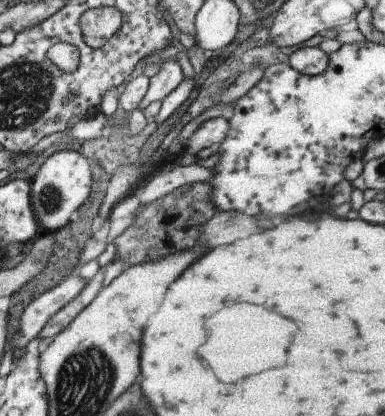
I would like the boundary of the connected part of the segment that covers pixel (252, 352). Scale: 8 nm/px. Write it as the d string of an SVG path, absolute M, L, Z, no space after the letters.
M256 312L254 314L214 314L206 322L206 328L208 328L208 340L198 348L198 352L212 366L212 370L222 382L236 382L246 376L260 374L264 370L282 368L286 362L288 334L290 332L296 334L296 324L290 318L282 314L256 314Z

